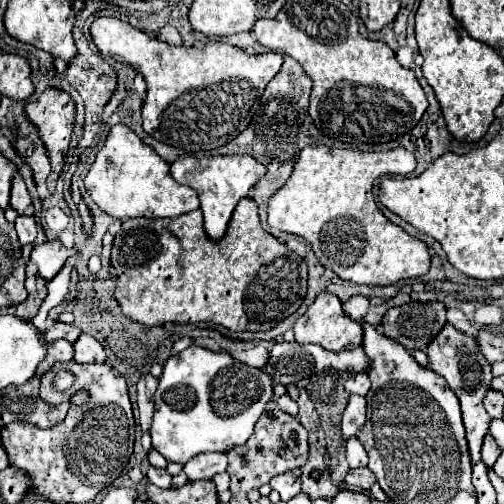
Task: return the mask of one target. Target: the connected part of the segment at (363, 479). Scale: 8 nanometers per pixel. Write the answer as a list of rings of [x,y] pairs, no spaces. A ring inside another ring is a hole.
[[[351,468],[345,476],[345,484],[355,490],[369,490],[375,482],[375,474],[369,468]]]

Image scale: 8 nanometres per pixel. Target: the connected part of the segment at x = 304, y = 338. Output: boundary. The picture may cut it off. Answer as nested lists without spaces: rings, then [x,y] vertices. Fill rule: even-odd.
[[[321,292],[315,302],[307,308],[307,312],[295,322],[295,340],[299,344],[319,344],[325,350],[331,352],[339,352],[339,350],[351,350],[351,348],[359,348],[361,340],[363,340],[363,328],[357,320],[351,320],[349,316],[345,316],[343,308],[341,308],[341,300],[335,298],[329,292]]]

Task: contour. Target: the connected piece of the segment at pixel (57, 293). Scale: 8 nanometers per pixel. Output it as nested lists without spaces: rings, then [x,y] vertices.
[[[65,266],[49,284],[47,284],[47,298],[43,300],[41,308],[39,308],[39,314],[33,318],[33,324],[39,332],[45,332],[45,320],[47,320],[47,314],[51,308],[59,306],[63,300],[67,300],[69,296],[69,272],[71,272],[71,266]]]

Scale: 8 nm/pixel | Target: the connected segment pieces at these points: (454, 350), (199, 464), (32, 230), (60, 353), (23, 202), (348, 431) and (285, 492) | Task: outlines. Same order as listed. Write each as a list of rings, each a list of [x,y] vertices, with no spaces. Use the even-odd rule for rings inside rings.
[[[449,322],[443,326],[443,332],[439,332],[439,336],[435,336],[435,340],[431,340],[431,344],[427,346],[427,356],[429,356],[429,366],[433,368],[433,372],[437,372],[439,376],[443,376],[447,380],[449,388],[455,392],[455,396],[461,402],[469,452],[471,452],[471,460],[475,464],[481,458],[479,452],[481,452],[483,436],[487,434],[487,424],[491,422],[491,416],[483,408],[483,396],[487,394],[489,384],[493,380],[491,364],[487,360],[483,360],[483,354],[479,352],[479,344],[475,344],[475,338],[457,330]]]
[[[207,452],[207,454],[199,454],[195,456],[191,462],[185,464],[183,472],[187,474],[187,478],[199,480],[199,478],[213,478],[215,474],[223,472],[227,468],[227,456],[221,452]]]
[[[17,216],[15,220],[15,230],[19,236],[21,244],[33,244],[37,236],[37,224],[33,216]]]
[[[55,340],[49,344],[49,352],[47,358],[37,366],[37,374],[43,376],[43,372],[51,370],[53,364],[57,362],[69,362],[73,360],[73,346],[67,340]]]
[[[15,174],[13,182],[11,182],[11,206],[19,214],[33,214],[31,196],[29,196],[27,186],[25,186],[25,182],[23,182],[23,178],[19,174]]]
[[[351,394],[349,404],[343,412],[343,436],[345,438],[351,438],[359,432],[359,428],[365,424],[365,412],[367,412],[365,398]]]
[[[285,472],[279,476],[273,476],[269,480],[269,486],[279,492],[281,500],[291,500],[293,496],[297,496],[301,492],[301,480],[293,474],[293,472]]]

